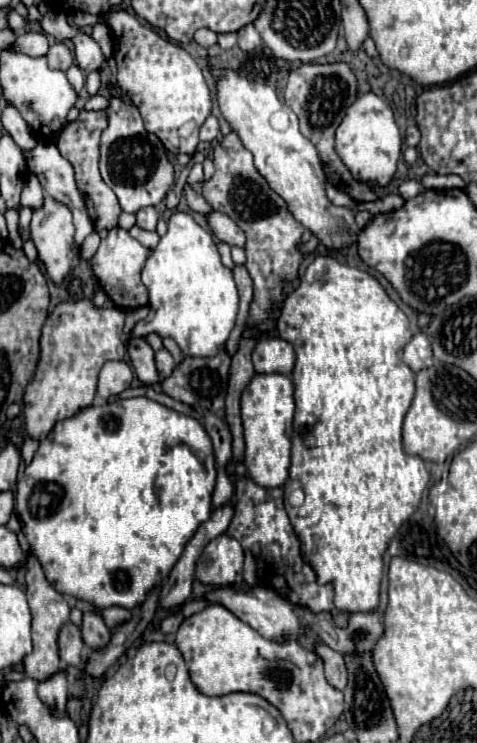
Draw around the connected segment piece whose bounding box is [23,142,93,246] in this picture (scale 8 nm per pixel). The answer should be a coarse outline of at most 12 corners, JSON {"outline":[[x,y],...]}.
{"outline":[[55,144],[23,152],[43,190],[73,212],[75,244],[93,232],[71,162]]}

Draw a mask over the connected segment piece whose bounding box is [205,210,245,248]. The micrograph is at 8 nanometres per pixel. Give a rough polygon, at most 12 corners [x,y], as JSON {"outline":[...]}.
{"outline":[[223,212],[205,216],[213,236],[245,246],[241,228]]}

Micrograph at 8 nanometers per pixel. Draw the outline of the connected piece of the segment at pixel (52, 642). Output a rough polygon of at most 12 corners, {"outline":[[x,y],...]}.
{"outline":[[23,532],[33,652],[25,674],[59,670],[57,632],[69,620],[63,594],[43,576]]}

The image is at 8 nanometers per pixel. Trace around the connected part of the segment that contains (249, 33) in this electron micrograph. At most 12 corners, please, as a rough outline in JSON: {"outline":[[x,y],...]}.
{"outline":[[253,24],[237,32],[239,48],[245,52],[261,46],[261,36]]}

